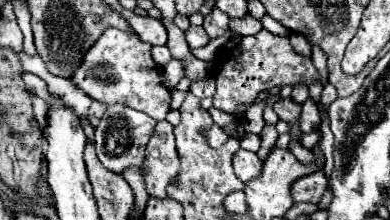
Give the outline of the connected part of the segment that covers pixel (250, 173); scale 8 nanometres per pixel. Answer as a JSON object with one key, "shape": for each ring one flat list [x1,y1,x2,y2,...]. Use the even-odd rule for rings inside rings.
{"shape":[[239,150,233,156,233,168,235,174,241,182,249,182,253,178,257,178,263,170,263,162,257,158,255,152,247,152,247,150]]}

